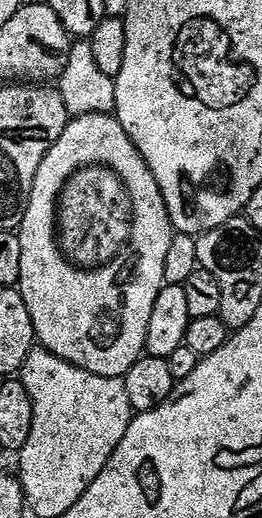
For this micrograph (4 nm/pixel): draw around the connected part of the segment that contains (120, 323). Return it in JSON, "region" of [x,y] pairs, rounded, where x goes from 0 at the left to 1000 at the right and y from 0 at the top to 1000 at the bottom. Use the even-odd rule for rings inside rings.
{"region":[[[332,220],[267,230],[240,251],[225,274],[195,282],[187,295],[149,320],[149,336],[134,336],[134,351],[118,367],[111,396],[73,442],[88,475],[88,514],[73,562],[103,598],[118,606],[126,645],[137,662],[210,683],[229,695],[282,703],[302,714],[332,714],[347,722],[378,722],[393,730],[473,730],[515,707],[515,699],[557,685],[561,622],[576,622],[576,597],[592,593],[592,575],[607,575],[615,558],[630,554],[622,506],[637,506],[637,483],[653,475],[653,459],[668,442],[637,398],[622,390],[622,375],[531,290],[515,290],[515,274],[485,266],[485,251],[450,236],[443,222]]]}

